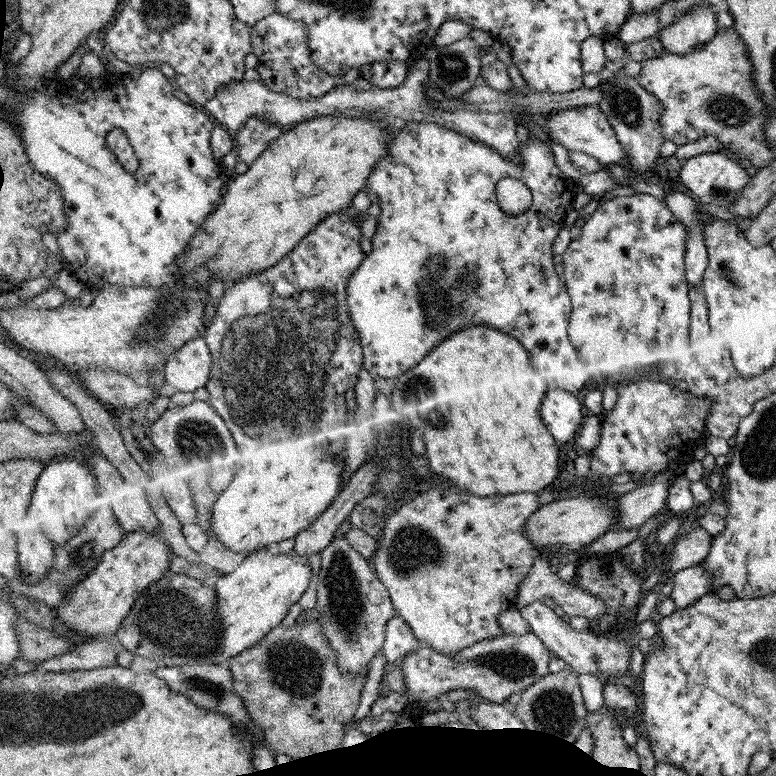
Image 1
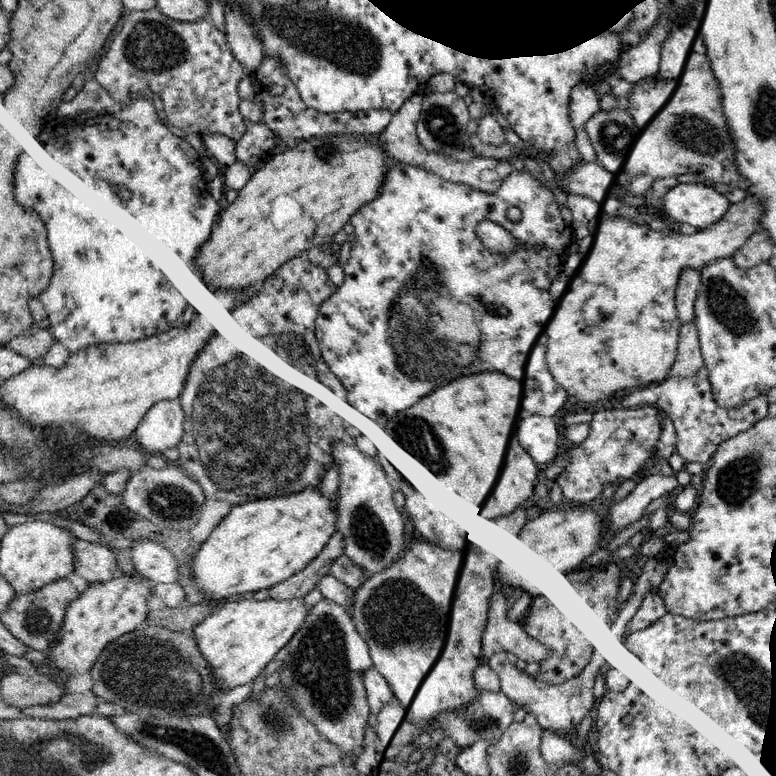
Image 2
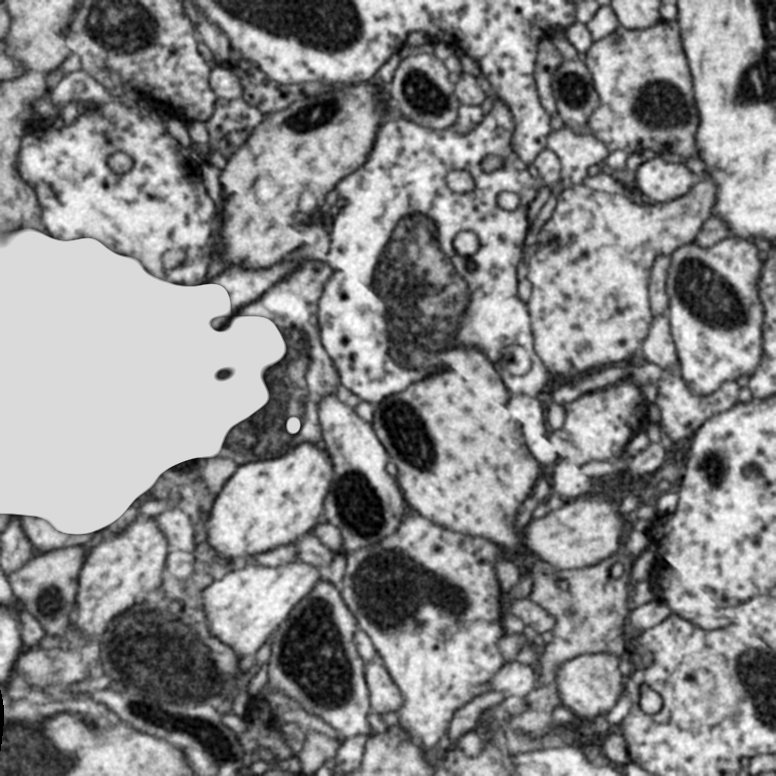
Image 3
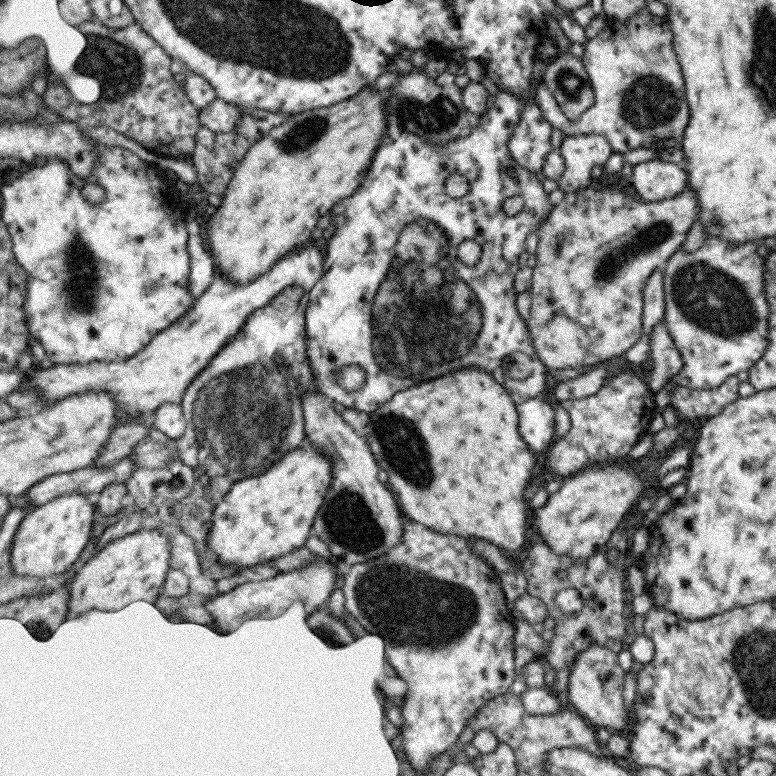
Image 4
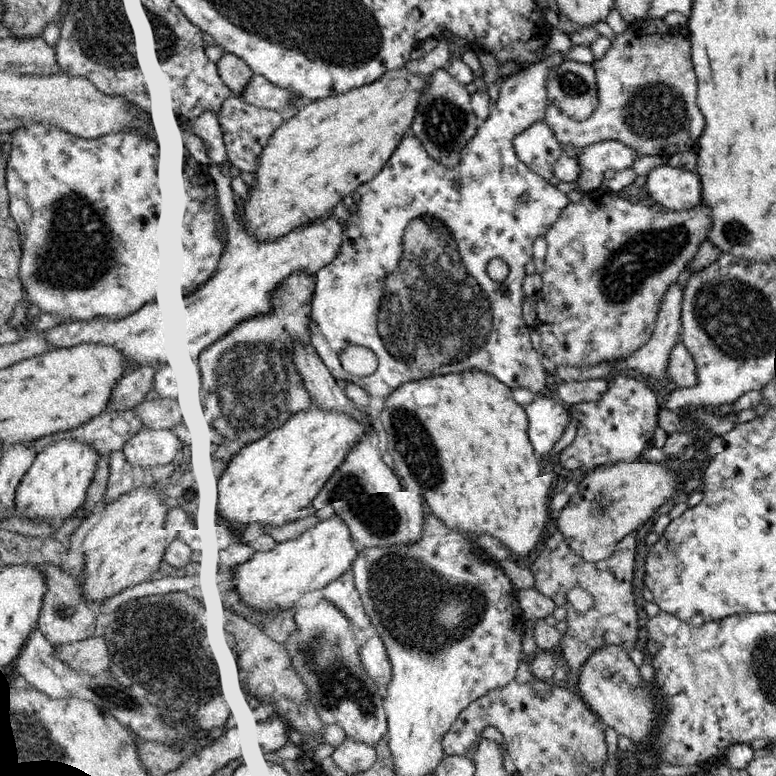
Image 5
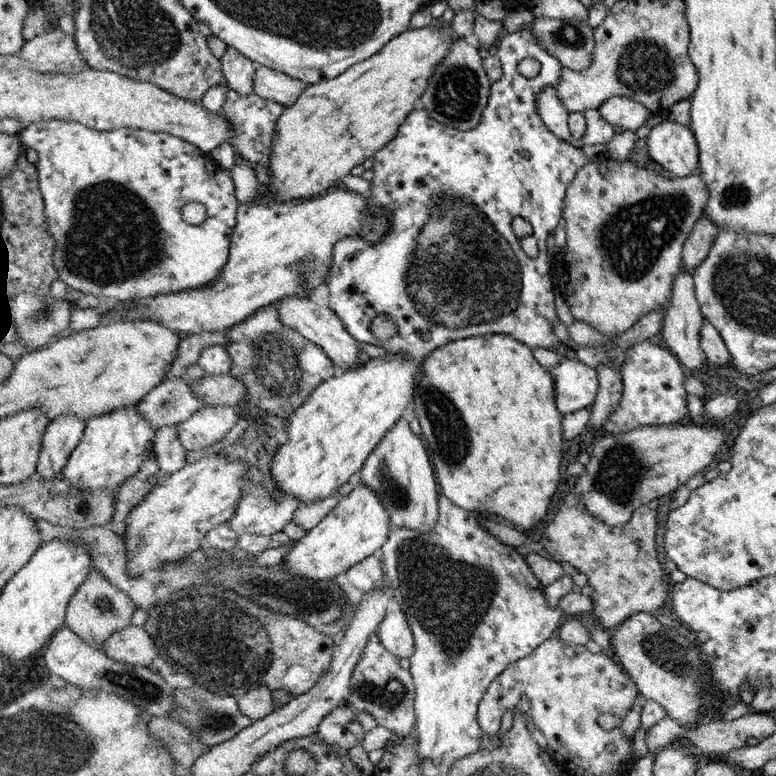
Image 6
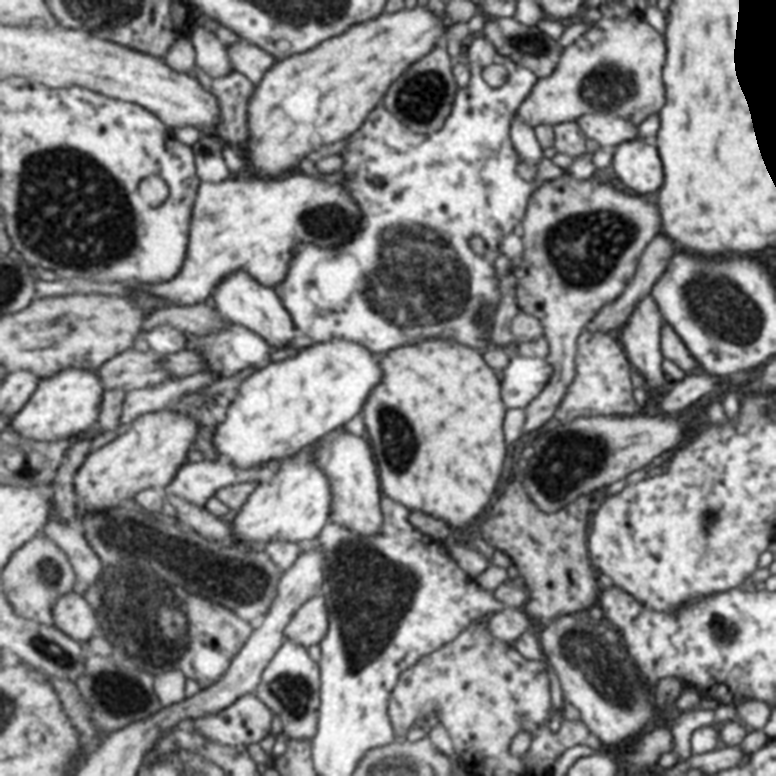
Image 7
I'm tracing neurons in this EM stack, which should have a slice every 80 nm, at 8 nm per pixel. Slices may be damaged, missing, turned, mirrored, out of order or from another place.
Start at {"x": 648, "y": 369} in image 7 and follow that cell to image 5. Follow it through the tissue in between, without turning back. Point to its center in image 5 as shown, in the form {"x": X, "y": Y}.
{"x": 651, "y": 360}

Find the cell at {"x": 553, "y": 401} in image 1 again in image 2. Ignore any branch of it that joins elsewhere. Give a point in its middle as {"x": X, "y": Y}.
{"x": 540, "y": 434}

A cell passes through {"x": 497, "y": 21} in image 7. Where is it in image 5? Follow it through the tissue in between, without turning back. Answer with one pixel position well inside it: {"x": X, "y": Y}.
{"x": 573, "y": 85}

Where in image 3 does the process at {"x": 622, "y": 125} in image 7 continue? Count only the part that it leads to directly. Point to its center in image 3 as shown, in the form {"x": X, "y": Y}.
{"x": 578, "y": 154}

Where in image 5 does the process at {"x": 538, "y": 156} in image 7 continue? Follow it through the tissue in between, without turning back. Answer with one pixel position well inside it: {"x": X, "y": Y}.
{"x": 538, "y": 147}

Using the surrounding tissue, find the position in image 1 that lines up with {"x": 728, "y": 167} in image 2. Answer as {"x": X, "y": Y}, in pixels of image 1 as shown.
{"x": 740, "y": 141}

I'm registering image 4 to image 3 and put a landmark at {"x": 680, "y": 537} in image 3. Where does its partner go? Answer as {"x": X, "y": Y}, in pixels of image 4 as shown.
{"x": 690, "y": 531}

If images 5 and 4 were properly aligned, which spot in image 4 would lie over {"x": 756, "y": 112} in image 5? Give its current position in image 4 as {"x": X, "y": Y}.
{"x": 736, "y": 100}

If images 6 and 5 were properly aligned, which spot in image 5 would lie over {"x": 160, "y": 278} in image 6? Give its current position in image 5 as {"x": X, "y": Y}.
{"x": 127, "y": 296}

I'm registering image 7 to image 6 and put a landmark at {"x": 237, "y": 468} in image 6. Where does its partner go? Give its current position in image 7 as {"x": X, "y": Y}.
{"x": 169, "y": 439}

